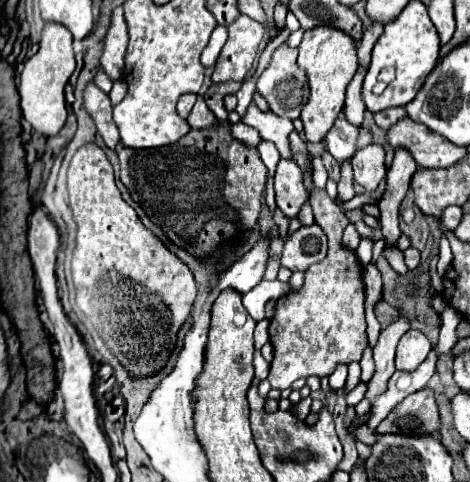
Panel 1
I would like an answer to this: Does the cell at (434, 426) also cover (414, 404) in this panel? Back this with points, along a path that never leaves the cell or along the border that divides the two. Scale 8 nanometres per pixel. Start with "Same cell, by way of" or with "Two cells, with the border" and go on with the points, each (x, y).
Same cell, by way of (420, 414)

